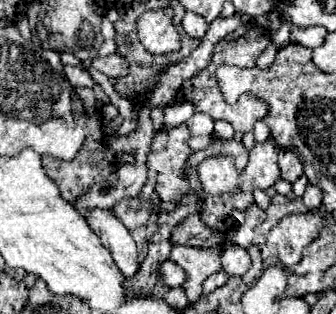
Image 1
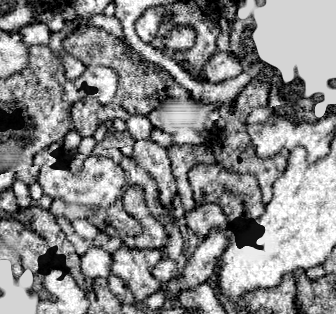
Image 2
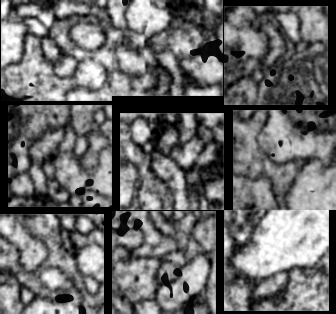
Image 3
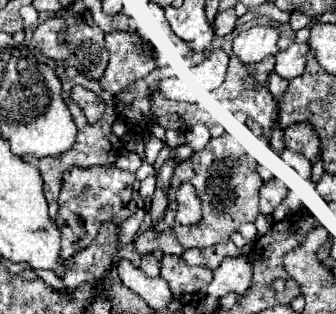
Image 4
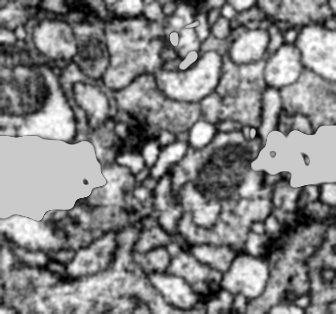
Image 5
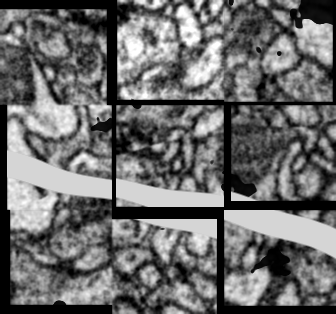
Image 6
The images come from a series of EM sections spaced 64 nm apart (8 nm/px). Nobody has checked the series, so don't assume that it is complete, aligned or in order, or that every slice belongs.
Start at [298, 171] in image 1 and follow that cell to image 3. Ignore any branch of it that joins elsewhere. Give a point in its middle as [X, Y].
[46, 147]

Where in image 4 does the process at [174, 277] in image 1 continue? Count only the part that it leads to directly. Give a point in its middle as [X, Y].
[150, 264]

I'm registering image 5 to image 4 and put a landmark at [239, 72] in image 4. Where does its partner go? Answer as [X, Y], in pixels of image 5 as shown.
[229, 76]

